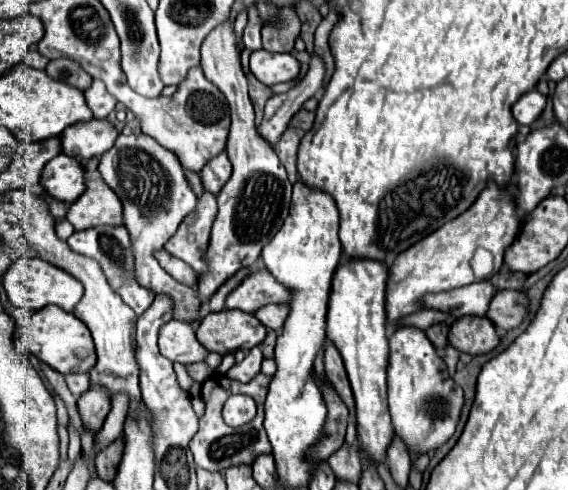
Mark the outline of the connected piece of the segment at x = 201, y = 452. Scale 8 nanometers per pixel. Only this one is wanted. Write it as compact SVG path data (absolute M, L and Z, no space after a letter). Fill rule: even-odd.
M214 373L210 379L204 381L202 399L206 401L206 413L200 417L200 429L190 441L190 451L192 451L194 463L198 467L208 469L208 471L220 471L220 469L228 469L228 467L234 467L234 465L252 465L258 455L272 453L270 441L268 441L264 425L262 425L262 421L264 421L264 399L266 399L266 393L268 393L270 379L272 377L258 373L250 383L240 383L240 381L228 379L226 375ZM234 393L246 393L258 405L258 415L252 419L252 423L242 425L238 429L232 429L222 421L222 405Z

